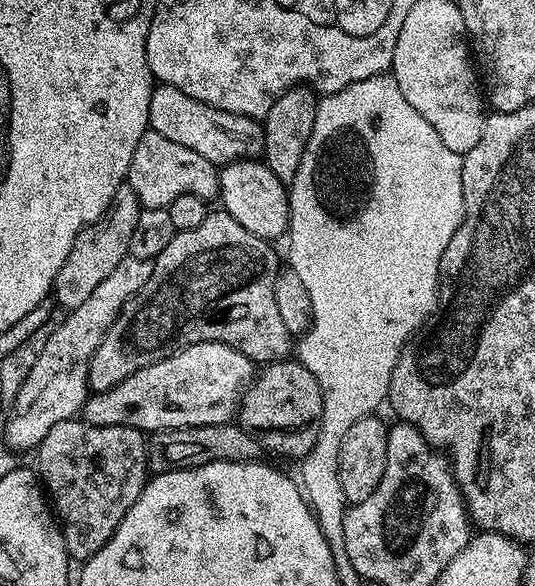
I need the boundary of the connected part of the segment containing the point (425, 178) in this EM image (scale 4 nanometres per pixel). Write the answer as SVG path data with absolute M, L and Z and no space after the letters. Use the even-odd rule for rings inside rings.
M386 73L383 75L376 75L370 79L363 81L355 81L351 85L347 85L343 89L339 89L339 93L331 93L330 95L321 95L317 104L317 112L315 113L315 129L311 129L311 141L307 141L307 149L303 149L303 161L299 161L299 173L295 173L293 182L288 188L289 193L289 230L287 232L287 240L289 239L289 263L287 263L288 270L299 273L299 281L303 281L303 286L307 288L307 293L311 297L311 309L309 310L311 322L309 330L304 335L300 336L298 345L295 347L296 358L300 361L305 368L312 373L315 381L319 381L321 386L321 396L323 397L323 413L321 414L321 432L317 434L315 445L311 449L311 453L300 460L299 467L301 467L301 475L299 474L299 486L305 496L305 502L308 503L309 508L312 509L313 515L319 521L319 529L323 529L323 537L327 537L327 545L331 545L331 553L335 565L339 569L349 567L349 558L347 557L347 549L343 541L343 517L347 510L347 500L343 493L343 485L339 481L339 453L343 445L343 437L347 437L347 429L351 429L351 425L355 425L355 421L359 421L363 417L374 414L378 409L380 403L384 404L389 397L389 386L391 385L391 373L395 369L395 365L401 356L401 350L404 349L406 343L413 338L414 334L421 330L423 324L432 316L435 308L437 307L437 292L439 290L439 280L441 277L441 258L447 249L447 241L451 241L451 237L455 237L455 233L459 229L459 225L465 216L465 198L463 197L463 177L461 176L461 160L462 156L456 155L451 149L447 149L447 145L443 145L443 140L439 137L439 133L431 125L431 121L426 121L425 118L412 107L407 101L407 97L403 97L403 93L399 89L399 85L393 80L392 74Z

